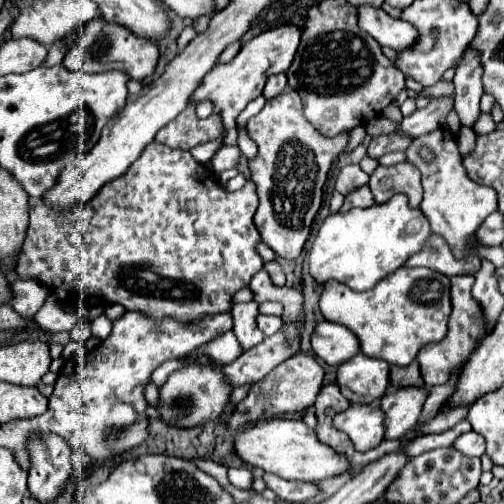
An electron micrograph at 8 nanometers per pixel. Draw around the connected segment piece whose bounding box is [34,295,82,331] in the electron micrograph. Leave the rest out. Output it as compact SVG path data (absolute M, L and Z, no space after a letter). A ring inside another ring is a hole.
M50 295L46 299L44 307L34 317L34 321L46 331L72 331L82 321L82 317L78 313L62 311L58 305L58 299L54 295Z

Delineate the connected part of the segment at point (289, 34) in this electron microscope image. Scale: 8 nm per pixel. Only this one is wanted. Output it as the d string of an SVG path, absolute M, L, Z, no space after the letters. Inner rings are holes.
M294 25L272 27L268 31L262 31L260 35L250 39L248 43L244 43L240 47L238 55L230 63L216 63L214 69L200 81L196 91L190 95L190 101L194 105L198 105L202 101L210 101L214 105L214 115L218 115L222 119L222 125L227 131L223 145L237 146L236 117L244 111L244 107L252 99L262 95L264 83L270 75L288 71L288 67L294 59L294 53L298 49L298 43L300 43L300 29L298 27L294 27Z

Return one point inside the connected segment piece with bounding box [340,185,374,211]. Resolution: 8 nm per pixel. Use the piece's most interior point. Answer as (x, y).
(362, 197)

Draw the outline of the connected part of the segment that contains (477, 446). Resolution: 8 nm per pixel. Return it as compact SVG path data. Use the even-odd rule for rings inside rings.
M470 431L470 433L460 435L452 443L452 447L456 451L460 451L462 455L466 455L466 457L482 457L484 455L484 437L476 431Z

